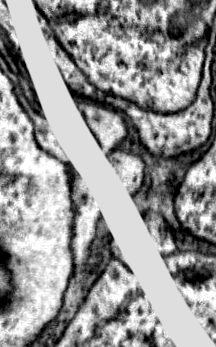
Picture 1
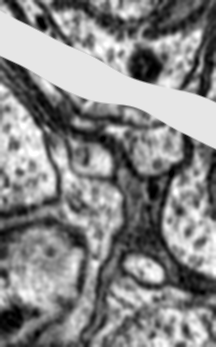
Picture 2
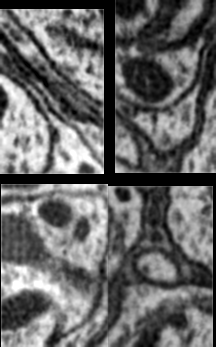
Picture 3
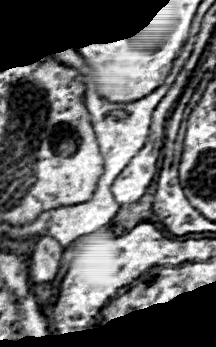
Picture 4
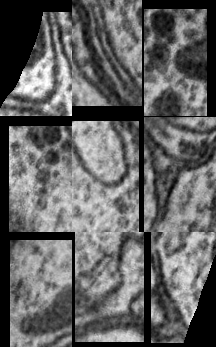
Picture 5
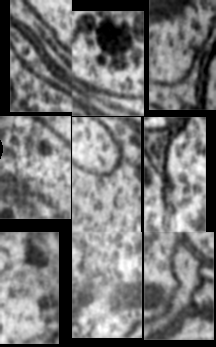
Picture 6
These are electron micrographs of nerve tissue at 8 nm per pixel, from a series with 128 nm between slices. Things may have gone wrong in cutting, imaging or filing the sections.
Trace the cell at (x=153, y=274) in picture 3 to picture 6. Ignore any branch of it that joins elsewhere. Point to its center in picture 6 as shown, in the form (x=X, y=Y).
(x=209, y=296)

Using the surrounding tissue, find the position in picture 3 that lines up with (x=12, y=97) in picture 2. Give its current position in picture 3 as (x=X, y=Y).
(x=15, y=89)

